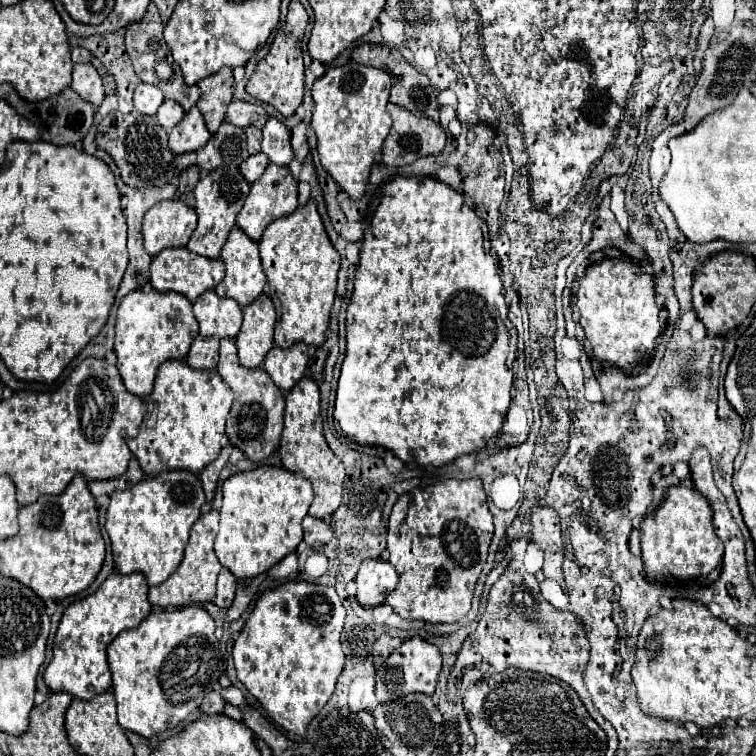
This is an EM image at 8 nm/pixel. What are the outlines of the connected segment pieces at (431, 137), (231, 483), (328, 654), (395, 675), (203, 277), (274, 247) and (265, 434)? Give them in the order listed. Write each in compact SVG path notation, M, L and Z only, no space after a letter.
M389 104L387 110L393 118L393 126L391 126L391 132L383 144L383 164L385 166L405 166L405 164L415 162L417 158L437 156L443 152L447 136L437 122L433 122L429 118L417 118L409 110L405 110L397 104Z
M259 466L229 476L223 482L221 528L215 538L215 554L221 566L229 568L237 578L267 572L289 552L295 552L303 538L301 520L307 516L311 502L311 482L279 466Z
M289 580L277 588L261 594L253 612L247 618L245 628L233 644L233 660L237 678L247 690L261 702L273 722L289 732L305 734L307 724L321 712L345 666L345 654L341 650L341 630L345 622L345 608L337 596L335 586L313 584L305 580Z
M419 636L405 640L397 650L393 650L389 654L385 664L377 670L377 686L375 686L377 702L387 704L387 702L393 702L393 700L407 696L407 694L431 696L435 692L439 670L441 670L441 654L433 644L425 642Z
M165 248L157 256L153 256L151 262L151 284L159 292L179 292L187 296L191 302L197 300L199 294L205 290L213 290L225 276L225 266L223 260L217 258L205 258L189 252L187 248Z
M309 200L293 214L271 222L259 240L259 252L269 284L267 294L277 310L275 344L279 348L289 348L295 342L321 346L325 342L329 314L337 292L341 256L323 228L315 200Z
M231 338L221 340L219 350L219 376L229 384L229 388L235 394L231 414L227 418L227 436L231 444L243 454L253 460L261 462L267 458L279 444L281 432L283 432L283 410L285 410L285 394L273 384L269 374L261 368L245 368L239 364L235 342Z

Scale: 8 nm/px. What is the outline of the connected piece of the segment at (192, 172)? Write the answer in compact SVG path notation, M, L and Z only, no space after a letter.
M189 166L189 168L183 170L181 176L179 176L179 186L177 186L177 190L179 190L179 200L185 202L185 204L191 206L191 208L195 206L193 188L197 186L197 182L199 182L199 166Z

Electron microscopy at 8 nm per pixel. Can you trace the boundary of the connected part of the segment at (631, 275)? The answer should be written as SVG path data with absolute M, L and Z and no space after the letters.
M618 258L603 259L587 268L575 296L575 306L581 312L579 322L585 338L591 342L593 356L601 362L615 364L627 374L635 372L641 360L653 352L655 340L661 334L653 276L641 274L639 270L641 268L633 262Z

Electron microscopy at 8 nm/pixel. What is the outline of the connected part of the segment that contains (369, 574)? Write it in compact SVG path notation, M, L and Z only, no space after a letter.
M363 560L355 582L357 602L361 606L379 606L385 602L389 592L397 586L397 572L385 560Z

